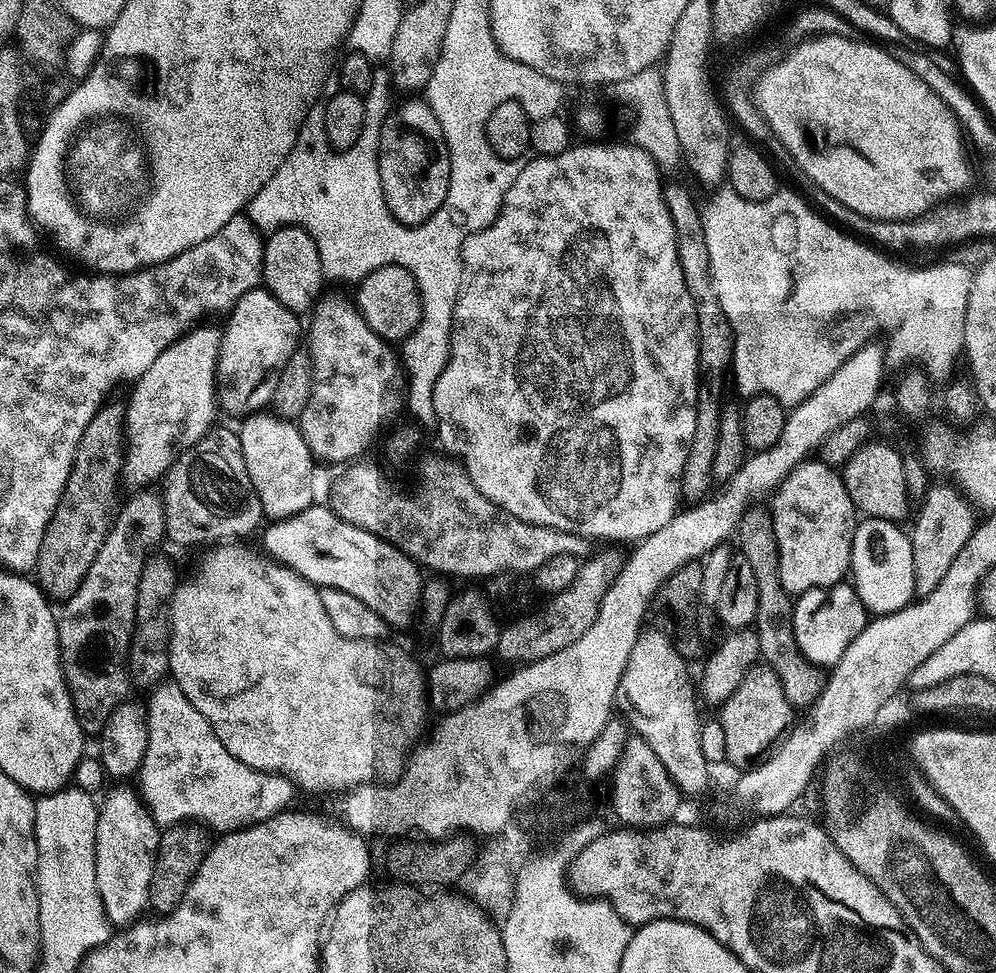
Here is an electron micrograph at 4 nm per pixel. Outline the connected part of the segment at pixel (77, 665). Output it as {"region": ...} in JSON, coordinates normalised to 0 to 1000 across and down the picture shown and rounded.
{"region":[[[145,499],[119,519],[112,544],[98,565],[98,573],[86,586],[78,606],[59,626],[60,683],[85,753],[103,752],[110,734],[130,718],[129,669],[136,645],[140,595],[151,575],[149,566],[166,558],[167,524],[160,505]]]}

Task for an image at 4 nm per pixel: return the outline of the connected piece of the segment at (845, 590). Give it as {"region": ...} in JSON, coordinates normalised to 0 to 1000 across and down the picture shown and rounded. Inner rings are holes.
{"region":[[[844,598],[836,604],[809,606],[798,614],[795,623],[795,646],[799,663],[808,677],[818,684],[840,682],[845,672],[849,672],[849,664],[853,664],[853,660],[865,652],[872,636],[871,626],[861,615],[858,603],[851,598]]]}

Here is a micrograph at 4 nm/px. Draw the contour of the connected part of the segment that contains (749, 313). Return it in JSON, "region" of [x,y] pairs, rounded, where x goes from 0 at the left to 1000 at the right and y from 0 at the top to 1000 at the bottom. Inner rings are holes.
{"region":[[[727,195],[719,206],[719,214],[706,219],[707,235],[709,236],[709,253],[713,257],[713,282],[717,290],[717,302],[721,302],[721,310],[725,310],[725,319],[737,339],[737,356],[735,357],[734,385],[739,386],[739,397],[747,409],[753,407],[776,407],[788,417],[804,415],[849,368],[858,364],[864,356],[872,353],[876,345],[887,333],[900,333],[900,349],[904,358],[912,366],[928,366],[936,374],[934,382],[937,387],[948,386],[960,374],[960,369],[965,369],[968,359],[968,340],[970,339],[970,310],[974,306],[974,294],[977,281],[971,280],[964,271],[936,271],[933,275],[911,275],[903,271],[903,266],[881,257],[874,250],[852,240],[850,237],[838,234],[831,226],[826,226],[809,207],[795,197],[780,195],[776,201],[765,208],[757,208],[745,203],[740,197]]]}

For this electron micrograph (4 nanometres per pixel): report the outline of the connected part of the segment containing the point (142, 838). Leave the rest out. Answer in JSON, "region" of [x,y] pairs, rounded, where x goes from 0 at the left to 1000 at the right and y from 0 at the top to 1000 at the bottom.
{"region":[[[116,810],[108,819],[103,823],[102,821],[98,826],[98,834],[96,837],[96,885],[94,886],[94,898],[98,906],[98,919],[102,923],[102,931],[104,938],[108,945],[109,950],[115,952],[117,955],[124,956],[130,952],[138,949],[146,940],[149,933],[149,920],[151,919],[151,898],[155,898],[155,886],[159,878],[159,869],[161,868],[161,856],[163,854],[161,848],[155,845],[155,841],[149,835],[148,828],[145,826],[144,821],[136,813],[129,813],[122,810]]]}

